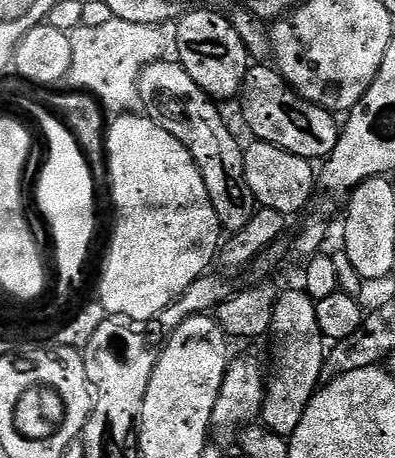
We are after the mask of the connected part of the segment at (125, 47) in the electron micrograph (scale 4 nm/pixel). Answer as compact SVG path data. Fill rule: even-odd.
M115 17L102 27L77 26L69 35L73 47L73 63L65 81L72 90L95 98L111 115L139 115L144 112L139 98L139 80L146 65L162 61L169 53L169 37L158 25L129 23Z

